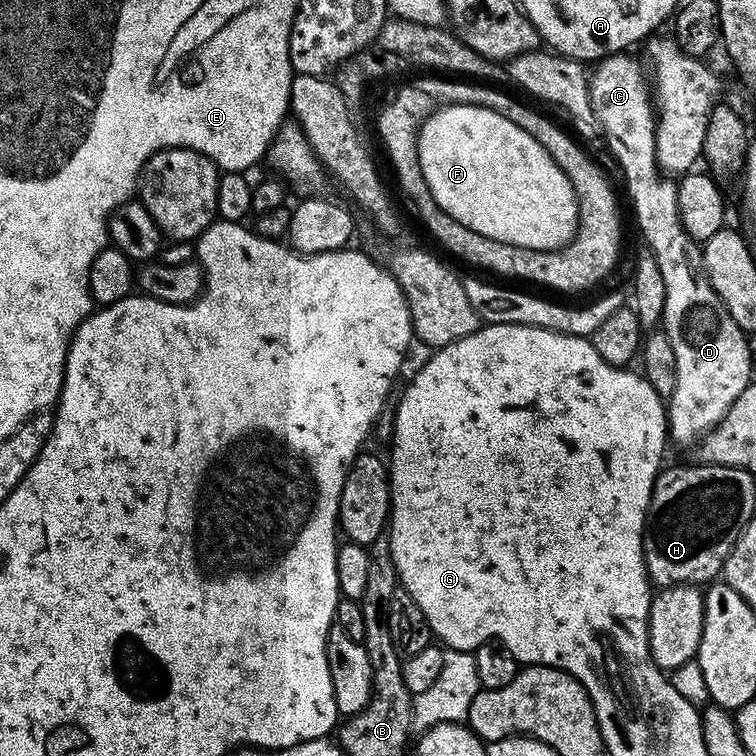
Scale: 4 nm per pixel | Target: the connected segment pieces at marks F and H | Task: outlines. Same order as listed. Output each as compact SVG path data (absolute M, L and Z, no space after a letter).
M450 105L441 107L439 110L432 113L429 120L424 123L424 127L420 130L420 165L422 166L422 174L424 181L430 188L430 194L433 195L433 202L439 211L449 215L450 218L456 219L462 227L474 230L474 234L489 235L488 227L492 224L492 195L496 192L496 183L500 180L500 164L496 160L512 160L512 168L508 168L504 172L504 180L508 184L512 184L512 236L505 235L503 237L506 246L518 246L522 250L558 252L563 248L567 248L568 244L575 239L579 230L579 200L576 197L575 186L571 182L571 178L567 171L560 169L561 161L556 160L543 145L536 140L526 130L520 129L510 122L510 118L503 117L502 114L496 113L492 109L479 108L478 106L470 105Z
M693 464L693 468L665 467L652 491L644 561L648 564L651 583L660 590L700 582L696 580L715 581L723 573L724 563L732 552L731 543L720 543L728 535L731 537L741 523L740 511L744 508L744 488L749 475L741 468Z

